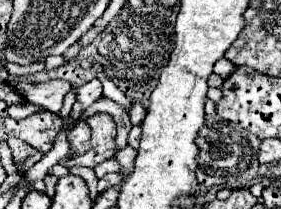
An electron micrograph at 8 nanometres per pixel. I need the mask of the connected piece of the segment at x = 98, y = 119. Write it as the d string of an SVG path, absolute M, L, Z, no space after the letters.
M93 114L89 120L91 126L91 150L87 150L83 156L77 156L73 160L67 162L67 168L71 166L87 166L87 168L95 168L97 164L101 164L103 160L109 160L115 156L115 122L109 114Z

